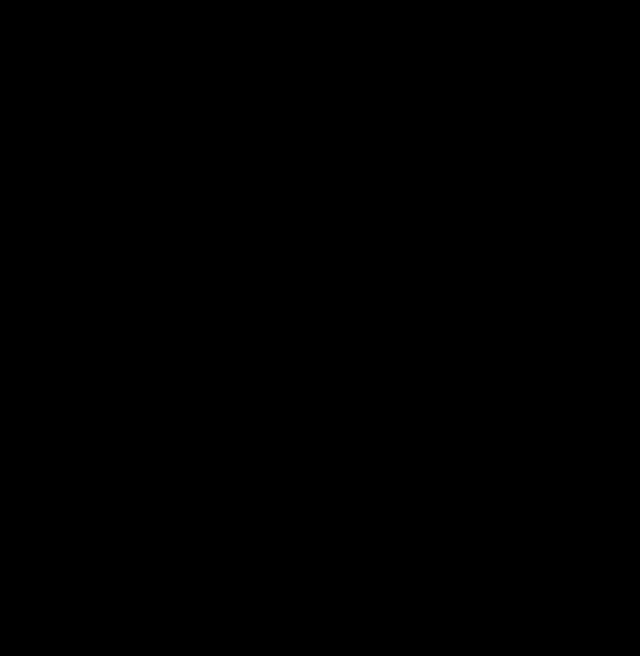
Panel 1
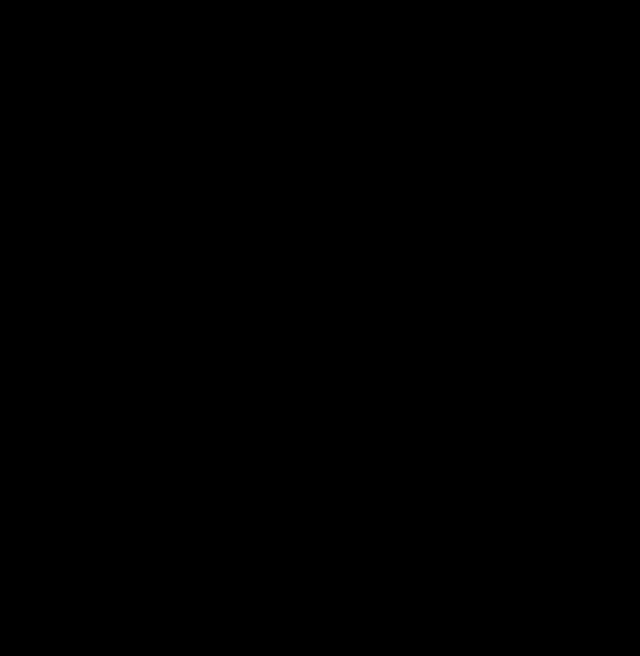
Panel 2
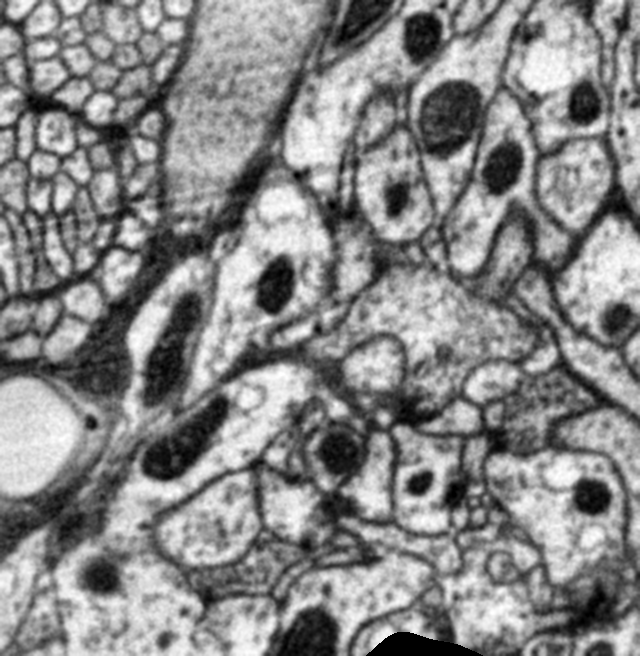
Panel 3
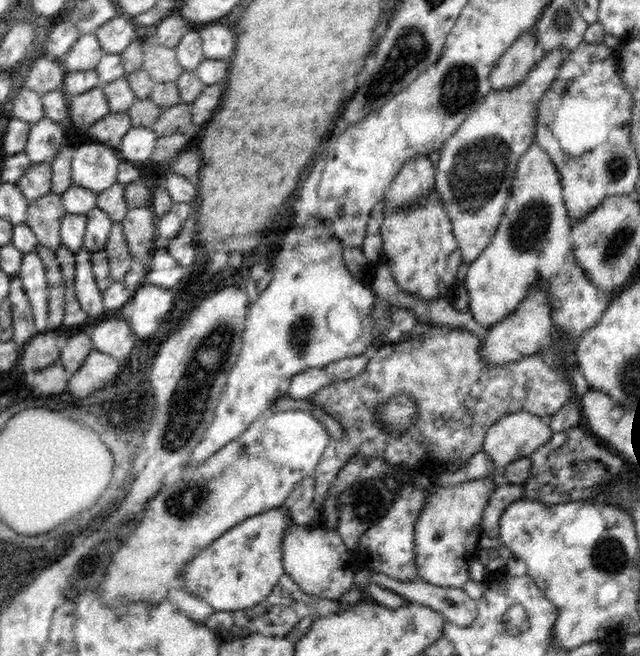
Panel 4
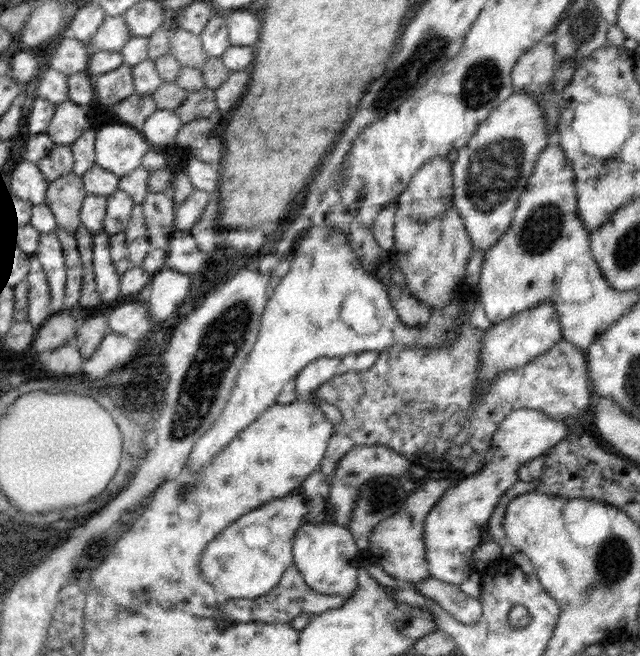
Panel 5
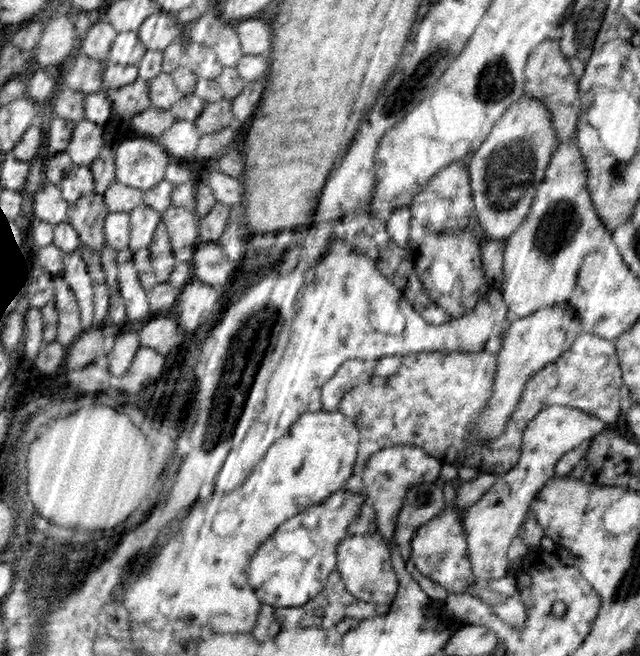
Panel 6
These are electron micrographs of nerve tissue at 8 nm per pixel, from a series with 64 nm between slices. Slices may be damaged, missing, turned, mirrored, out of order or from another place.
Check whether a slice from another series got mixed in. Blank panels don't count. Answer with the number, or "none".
none

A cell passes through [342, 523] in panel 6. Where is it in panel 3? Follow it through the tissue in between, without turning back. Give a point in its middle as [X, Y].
[216, 528]

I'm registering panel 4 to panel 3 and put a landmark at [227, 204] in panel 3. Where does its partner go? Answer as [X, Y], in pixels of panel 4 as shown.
[258, 247]

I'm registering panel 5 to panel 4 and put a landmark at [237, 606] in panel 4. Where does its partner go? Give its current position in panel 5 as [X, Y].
[242, 594]

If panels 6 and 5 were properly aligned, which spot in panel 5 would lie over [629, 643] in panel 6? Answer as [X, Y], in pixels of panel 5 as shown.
[585, 653]

